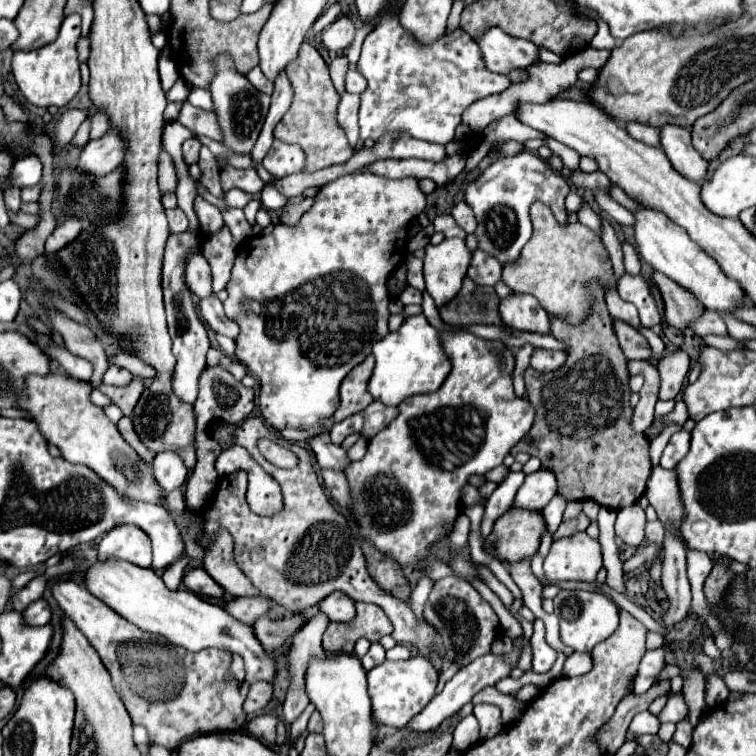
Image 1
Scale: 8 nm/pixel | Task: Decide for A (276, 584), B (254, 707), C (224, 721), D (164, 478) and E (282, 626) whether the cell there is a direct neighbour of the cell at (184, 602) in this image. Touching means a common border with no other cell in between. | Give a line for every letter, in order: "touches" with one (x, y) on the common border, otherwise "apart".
A: apart
B: touches (260, 681)
C: touches (147, 630)
D: apart
E: touches (261, 643)

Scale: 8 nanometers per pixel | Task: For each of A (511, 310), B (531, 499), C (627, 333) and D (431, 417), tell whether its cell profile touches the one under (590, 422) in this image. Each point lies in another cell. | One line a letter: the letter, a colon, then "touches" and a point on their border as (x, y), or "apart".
A: touches (549, 324)
B: touches (555, 477)
C: touches (618, 341)
D: touches (530, 427)

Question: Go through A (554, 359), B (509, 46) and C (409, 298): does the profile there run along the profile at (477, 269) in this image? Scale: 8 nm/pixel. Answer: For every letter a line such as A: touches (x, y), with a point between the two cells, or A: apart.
A: apart
B: apart
C: apart

